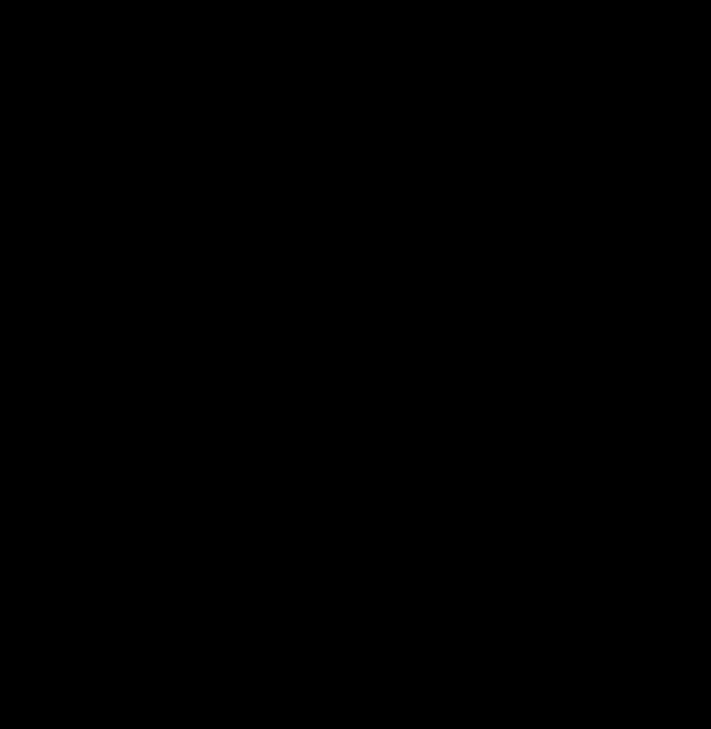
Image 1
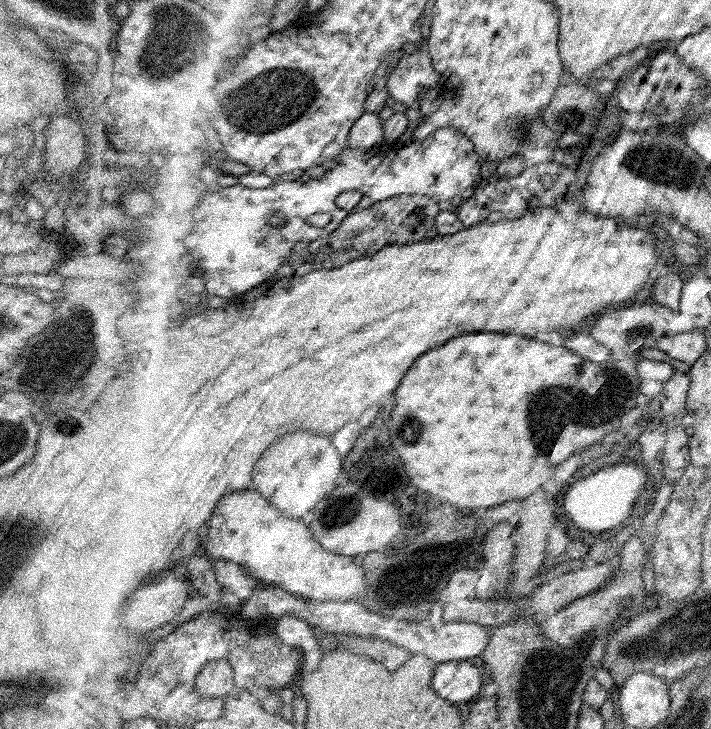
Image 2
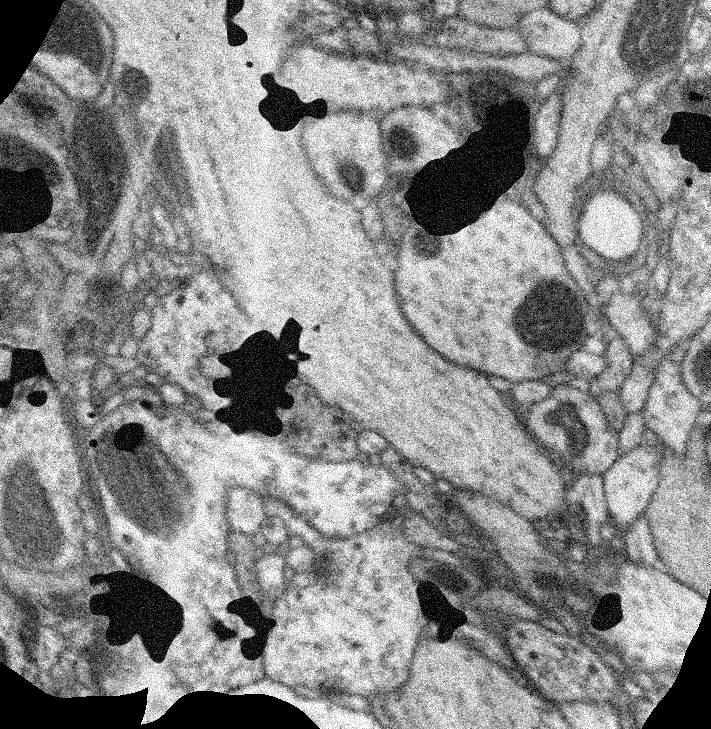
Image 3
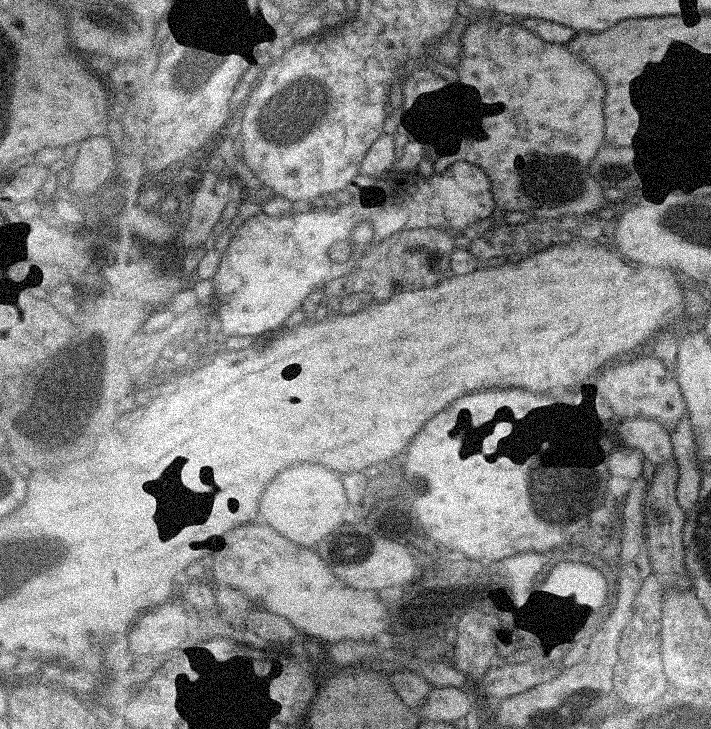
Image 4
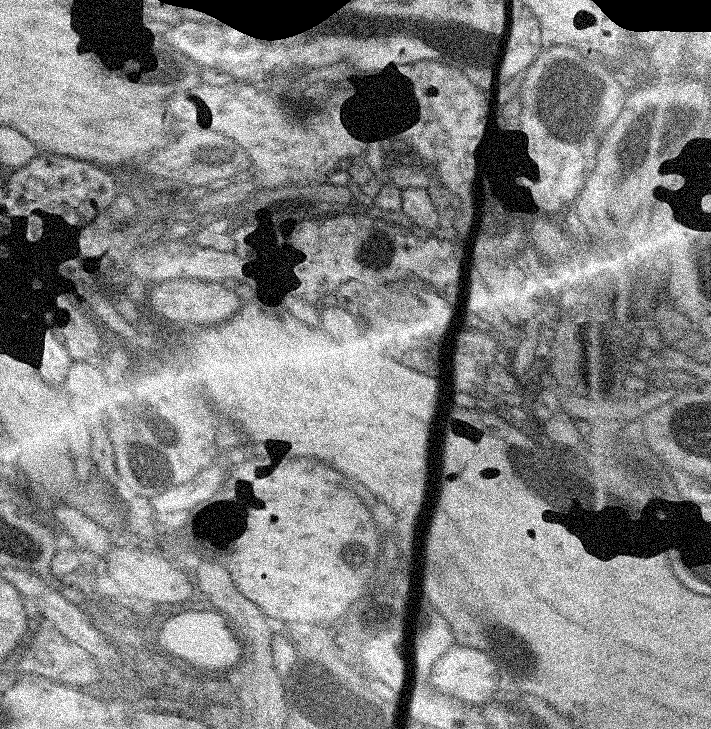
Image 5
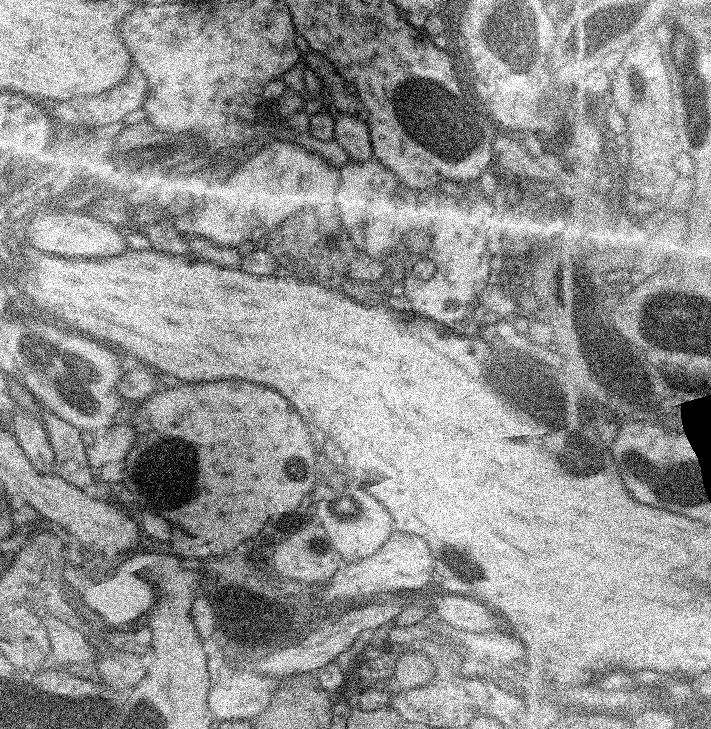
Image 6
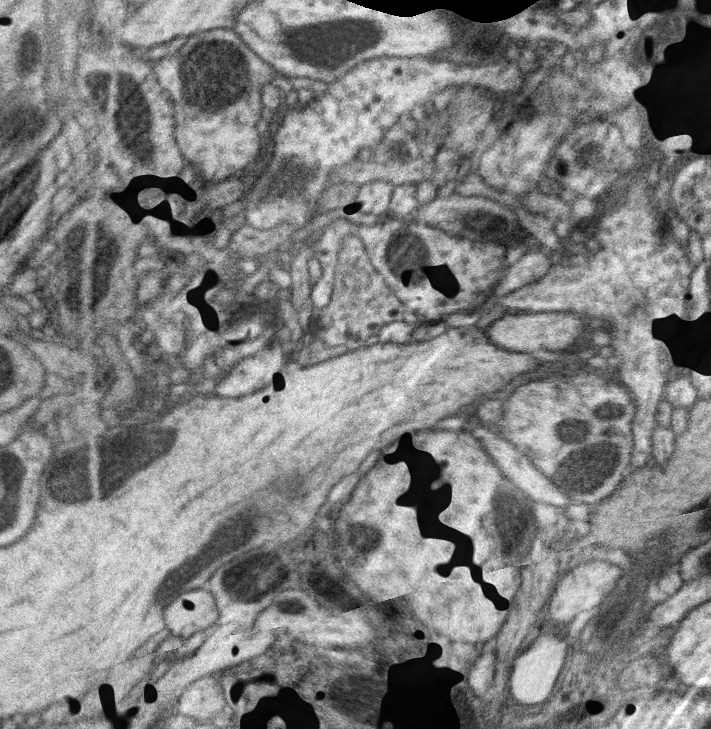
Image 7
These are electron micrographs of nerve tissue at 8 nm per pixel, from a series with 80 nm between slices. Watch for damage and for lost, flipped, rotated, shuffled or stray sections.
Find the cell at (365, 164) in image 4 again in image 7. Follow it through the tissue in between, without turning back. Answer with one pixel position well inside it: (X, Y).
(376, 198)

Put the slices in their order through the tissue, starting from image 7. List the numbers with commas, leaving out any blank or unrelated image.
7, 5, 6, 3, 2, 4

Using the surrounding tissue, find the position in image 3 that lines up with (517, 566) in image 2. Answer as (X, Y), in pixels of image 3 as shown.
(572, 130)

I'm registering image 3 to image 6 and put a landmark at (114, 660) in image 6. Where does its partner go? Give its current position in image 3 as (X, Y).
(639, 138)

